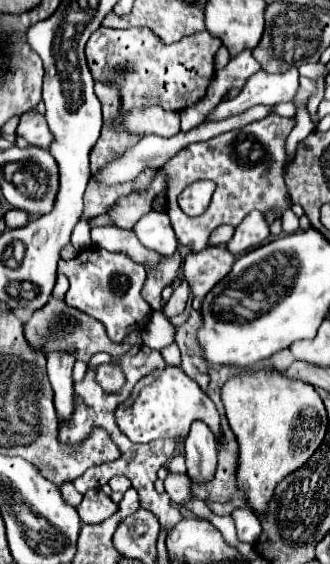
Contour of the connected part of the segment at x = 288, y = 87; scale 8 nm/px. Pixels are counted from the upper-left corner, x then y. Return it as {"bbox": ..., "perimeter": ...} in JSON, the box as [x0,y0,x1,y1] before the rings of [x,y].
{"bbox":[206,68,298,122],"perimeter":[[[290,68],[284,74],[266,74],[260,70],[246,82],[246,86],[236,98],[220,102],[206,120],[208,122],[224,120],[228,116],[242,114],[244,110],[256,104],[292,102],[296,92],[298,92],[298,70],[296,68]]]}

